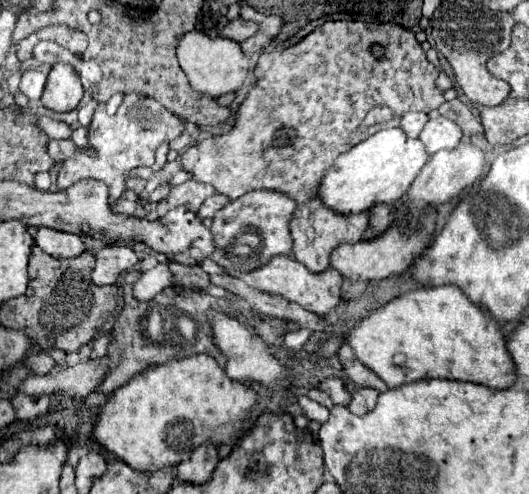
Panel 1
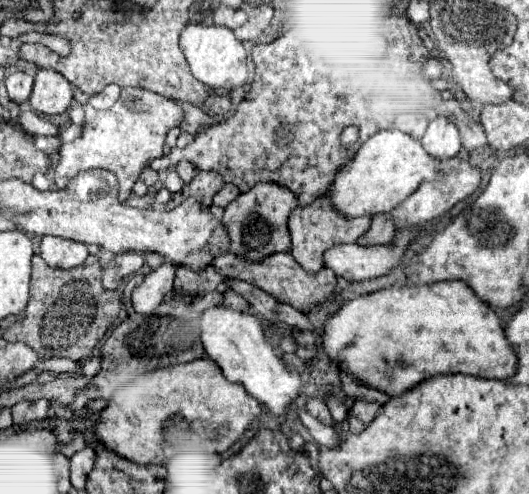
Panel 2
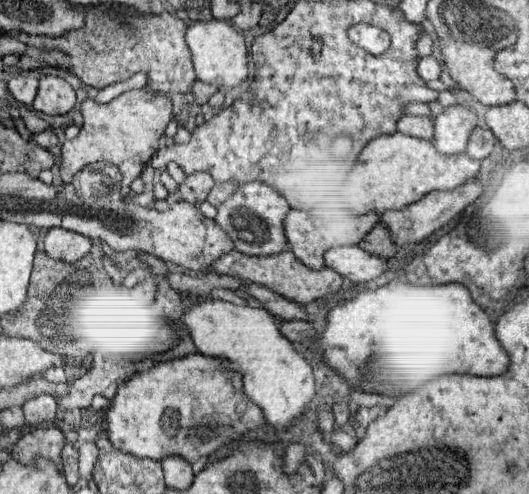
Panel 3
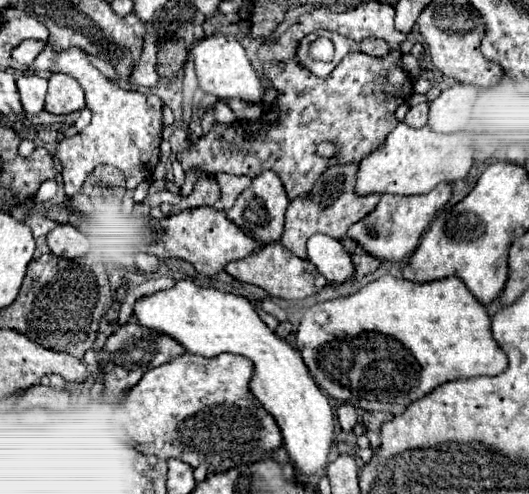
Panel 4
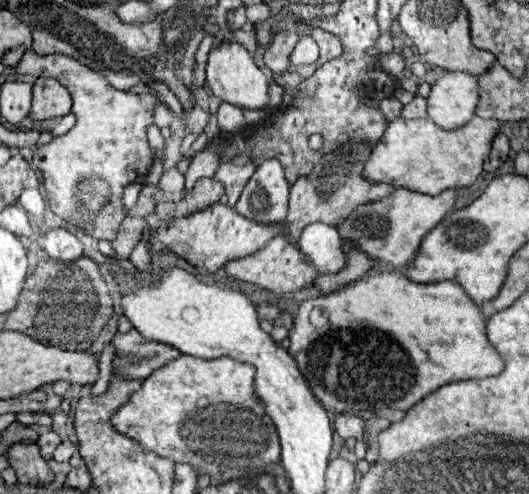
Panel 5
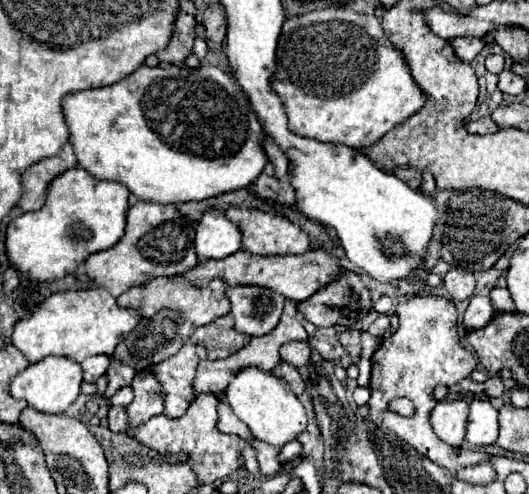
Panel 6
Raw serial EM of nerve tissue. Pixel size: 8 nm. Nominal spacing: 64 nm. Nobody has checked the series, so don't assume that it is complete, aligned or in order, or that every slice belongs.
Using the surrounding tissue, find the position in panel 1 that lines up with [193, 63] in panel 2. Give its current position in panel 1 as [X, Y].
[193, 75]

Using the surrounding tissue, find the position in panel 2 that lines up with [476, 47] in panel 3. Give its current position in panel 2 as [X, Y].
[469, 43]

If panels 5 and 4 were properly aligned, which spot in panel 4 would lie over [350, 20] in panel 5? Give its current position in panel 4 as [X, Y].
[367, 20]

